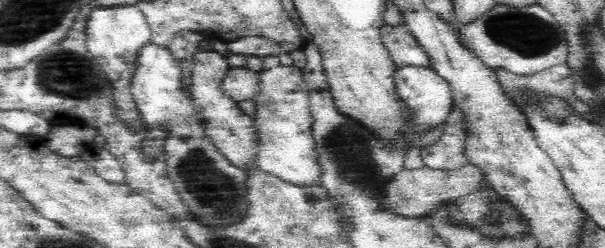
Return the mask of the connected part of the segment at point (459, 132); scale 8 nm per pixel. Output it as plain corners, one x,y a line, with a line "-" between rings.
453,102
448,115
445,117
445,131
440,140
422,150
425,166
431,169
458,169
471,163
467,150
469,149
468,118
464,108

